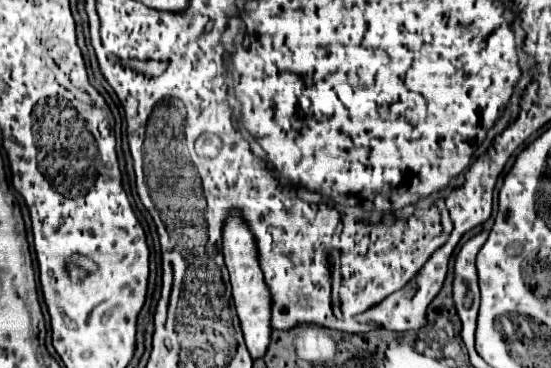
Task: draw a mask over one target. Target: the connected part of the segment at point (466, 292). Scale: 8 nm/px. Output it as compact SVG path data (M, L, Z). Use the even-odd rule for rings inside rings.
M480 232L472 236L458 252L454 260L454 282L452 282L452 298L462 320L462 332L476 330L476 314L480 306L478 278L476 278L476 254L484 246L488 232Z

